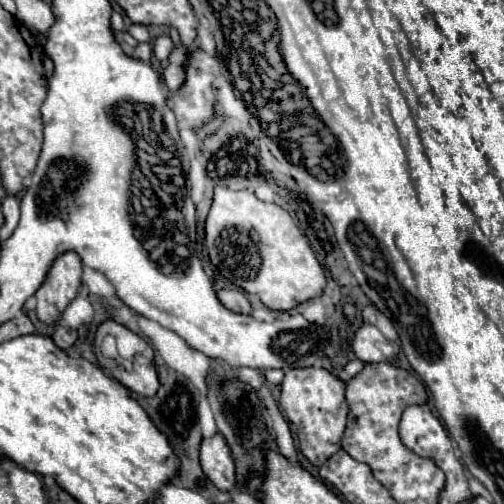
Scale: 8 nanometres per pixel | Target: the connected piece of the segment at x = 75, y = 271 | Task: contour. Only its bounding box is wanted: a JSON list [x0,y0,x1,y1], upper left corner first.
[36,253,82,323]

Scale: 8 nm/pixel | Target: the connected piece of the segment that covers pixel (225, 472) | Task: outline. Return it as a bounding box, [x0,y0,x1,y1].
[200,435,234,491]

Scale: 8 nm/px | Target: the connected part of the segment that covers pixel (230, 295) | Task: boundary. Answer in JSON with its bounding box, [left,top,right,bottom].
[218,289,252,315]

